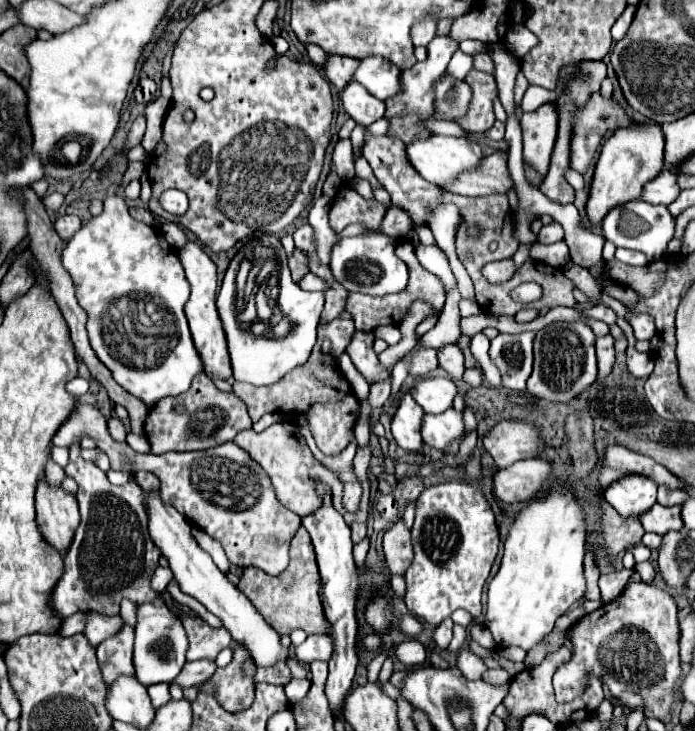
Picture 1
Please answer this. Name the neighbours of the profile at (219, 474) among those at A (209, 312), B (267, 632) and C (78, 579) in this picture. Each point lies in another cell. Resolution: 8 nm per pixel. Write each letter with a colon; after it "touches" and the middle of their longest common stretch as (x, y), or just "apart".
A: apart
B: touches (174, 508)
C: touches (75, 440)

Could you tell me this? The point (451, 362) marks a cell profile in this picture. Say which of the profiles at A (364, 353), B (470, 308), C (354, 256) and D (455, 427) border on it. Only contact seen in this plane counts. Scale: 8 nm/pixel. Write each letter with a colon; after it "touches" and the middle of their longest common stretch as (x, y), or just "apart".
A: apart
B: apart
C: apart
D: apart

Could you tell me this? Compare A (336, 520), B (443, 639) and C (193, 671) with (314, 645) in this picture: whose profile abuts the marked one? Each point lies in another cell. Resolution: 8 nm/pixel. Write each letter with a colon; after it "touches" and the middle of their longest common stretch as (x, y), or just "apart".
A: touches (333, 646)
B: apart
C: apart

